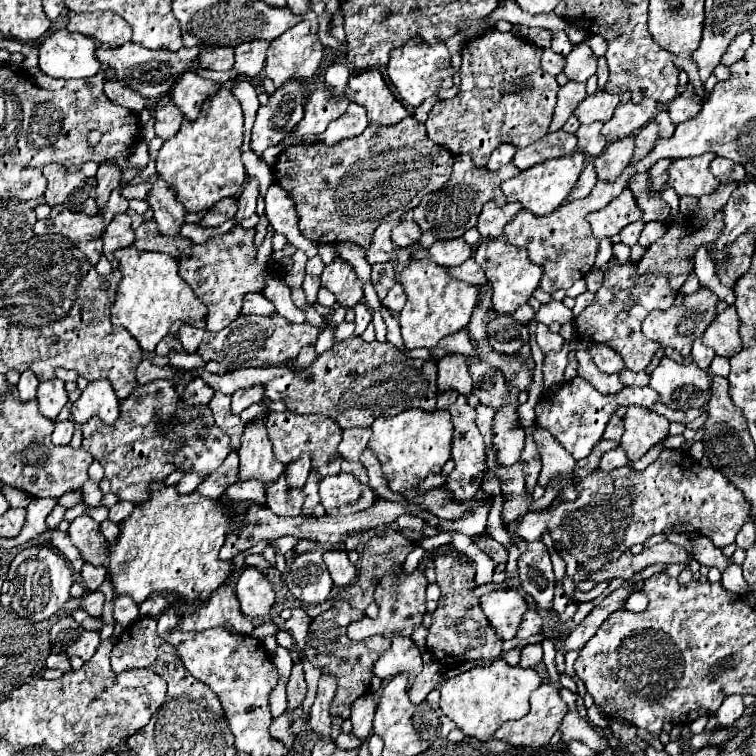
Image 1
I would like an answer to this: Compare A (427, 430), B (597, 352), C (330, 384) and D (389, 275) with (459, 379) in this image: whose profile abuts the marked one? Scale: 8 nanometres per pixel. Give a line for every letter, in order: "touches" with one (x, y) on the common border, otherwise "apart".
A: apart
B: apart
C: touches (436, 376)
D: apart

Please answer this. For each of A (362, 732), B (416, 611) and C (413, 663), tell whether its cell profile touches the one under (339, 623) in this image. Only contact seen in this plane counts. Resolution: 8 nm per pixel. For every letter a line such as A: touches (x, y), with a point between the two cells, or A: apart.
A: touches (356, 700)
B: touches (364, 638)
C: touches (383, 651)

